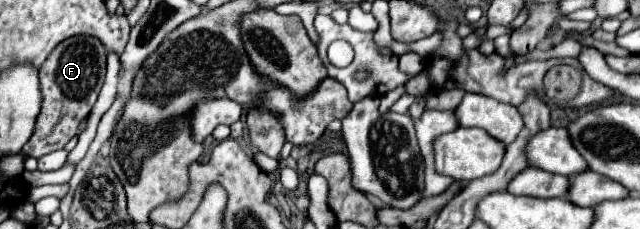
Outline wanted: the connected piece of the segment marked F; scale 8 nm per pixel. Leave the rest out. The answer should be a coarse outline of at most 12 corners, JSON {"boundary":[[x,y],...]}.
{"boundary":[[97,38],[61,42],[39,70],[43,104],[23,154],[77,136],[105,80]]}

